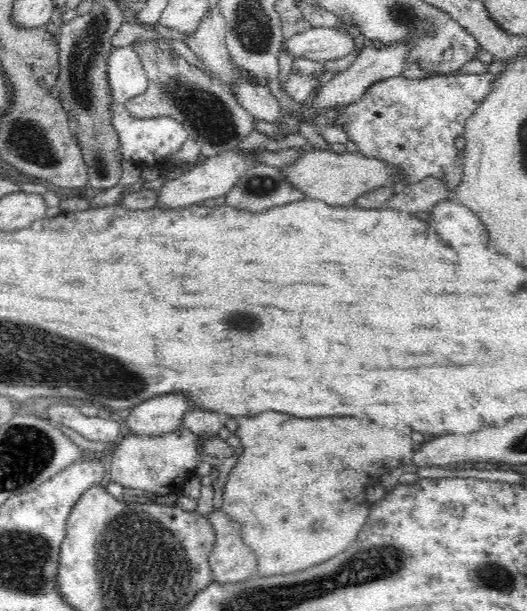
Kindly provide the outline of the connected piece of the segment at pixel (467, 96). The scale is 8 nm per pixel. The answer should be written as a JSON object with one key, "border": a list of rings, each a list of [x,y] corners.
{"border":[[[485,72],[461,75],[451,73],[423,79],[409,79],[403,74],[390,77],[370,85],[359,101],[339,106],[334,124],[344,127],[348,139],[357,144],[358,151],[365,157],[373,157],[396,167],[404,177],[402,187],[415,185],[425,177],[436,177],[442,179],[447,189],[453,193],[461,183],[464,170],[462,156],[457,155],[455,139],[464,135],[467,120],[492,91],[492,81],[497,76]]]}

